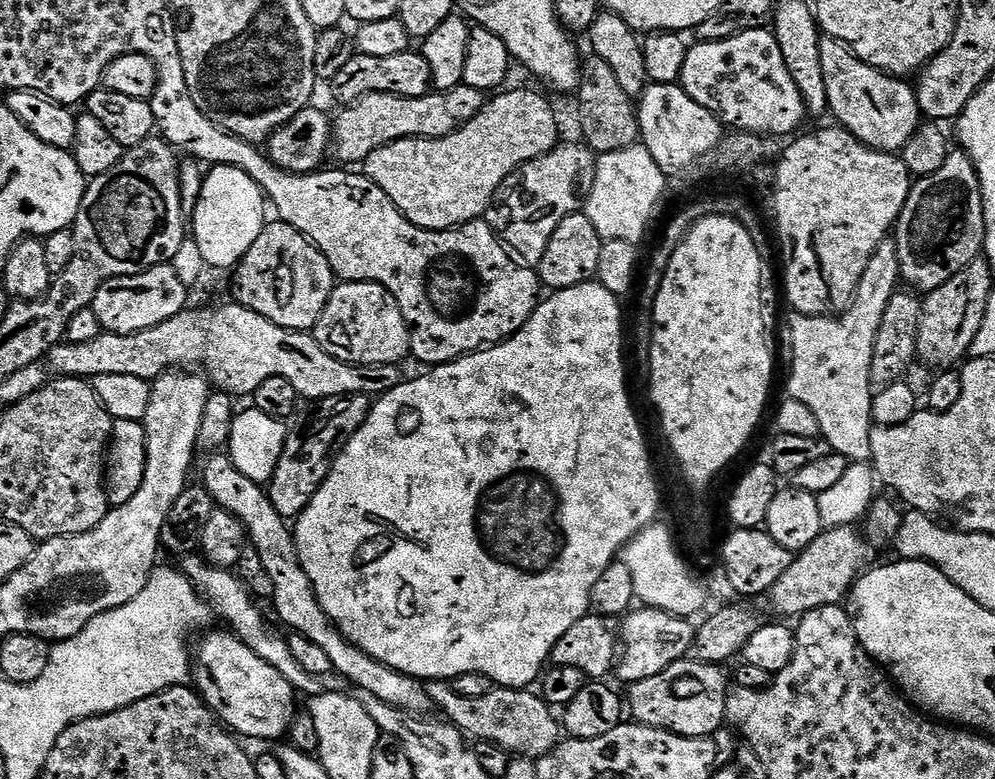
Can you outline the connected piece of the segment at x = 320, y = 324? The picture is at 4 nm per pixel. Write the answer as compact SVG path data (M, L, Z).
M337 283L326 310L318 318L314 335L326 354L347 364L403 365L412 351L406 318L396 299L381 284Z

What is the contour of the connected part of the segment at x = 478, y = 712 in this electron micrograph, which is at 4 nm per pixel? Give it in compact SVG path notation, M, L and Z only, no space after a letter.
M429 680L426 687L433 709L437 713L444 712L440 714L447 723L464 733L465 737L476 742L490 742L512 756L525 756L537 761L554 751L562 739L562 724L557 713L535 691L494 686L482 694L482 698L466 698L455 692L447 680Z

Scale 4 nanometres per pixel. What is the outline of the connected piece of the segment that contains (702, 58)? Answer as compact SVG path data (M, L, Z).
M768 28L746 30L722 42L702 40L693 43L686 54L686 62L682 62L682 74L678 83L694 102L698 102L698 106L706 106L710 114L717 116L721 124L732 130L784 138L787 132L795 133L795 128L806 120L802 94L798 86L794 86L790 70L786 70L786 58L782 58L782 50L778 50L775 32Z

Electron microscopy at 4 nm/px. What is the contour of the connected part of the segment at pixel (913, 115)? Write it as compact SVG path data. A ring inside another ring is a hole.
M831 38L821 39L820 57L822 58L822 78L826 78L826 98L828 99L828 112L833 116L839 127L851 132L853 136L878 152L899 153L910 142L910 134L918 130L922 122L922 113L916 101L916 90L911 83L903 79L890 76L871 68L862 62L855 54L849 52L848 47L841 40Z

